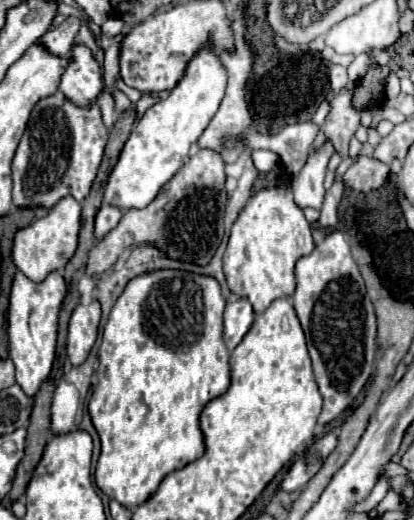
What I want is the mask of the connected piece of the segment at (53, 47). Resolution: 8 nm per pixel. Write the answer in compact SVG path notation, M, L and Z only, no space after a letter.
M67 17L59 27L51 29L41 37L41 45L55 57L65 57L73 47L73 37L77 35L77 31L79 31L79 19Z

